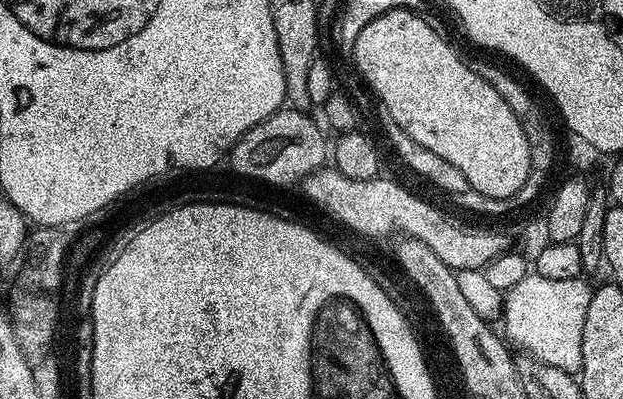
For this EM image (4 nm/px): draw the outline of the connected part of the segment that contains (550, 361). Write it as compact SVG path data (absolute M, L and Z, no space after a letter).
M536 273L526 275L519 285L515 285L504 296L505 299L505 331L508 342L514 348L522 347L526 356L547 367L558 367L570 373L581 370L581 342L583 341L583 321L587 317L587 305L591 301L593 291L585 284L584 278L571 281L551 281Z

